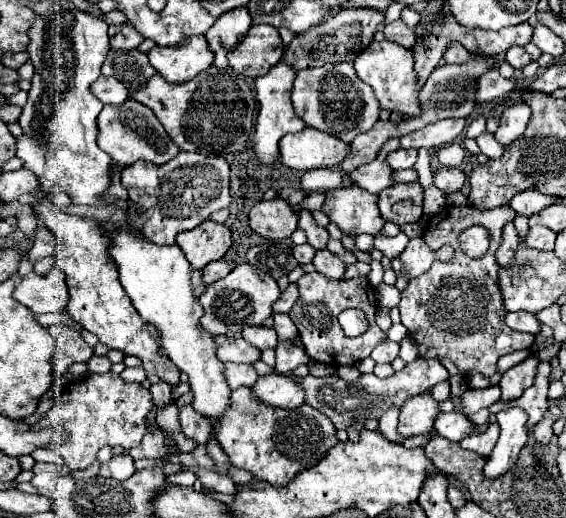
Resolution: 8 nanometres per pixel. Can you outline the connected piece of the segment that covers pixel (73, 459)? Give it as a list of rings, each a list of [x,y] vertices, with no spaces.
[[[113,372],[91,374],[85,380],[77,380],[65,386],[53,408],[29,430],[39,432],[45,428],[63,430],[69,438],[53,446],[53,450],[65,460],[71,470],[85,470],[97,460],[97,452],[103,446],[121,446],[125,450],[139,446],[147,432],[147,414],[153,408],[151,392],[139,382],[125,382]]]

